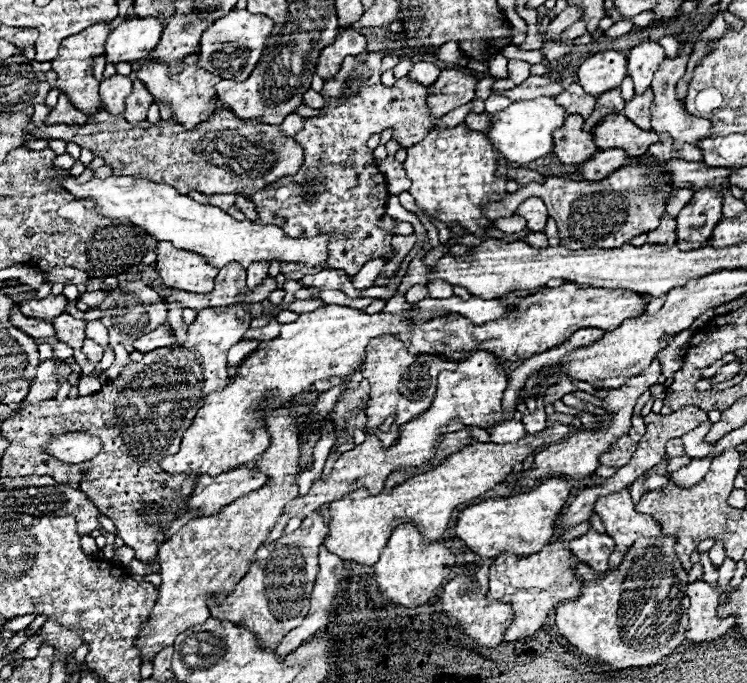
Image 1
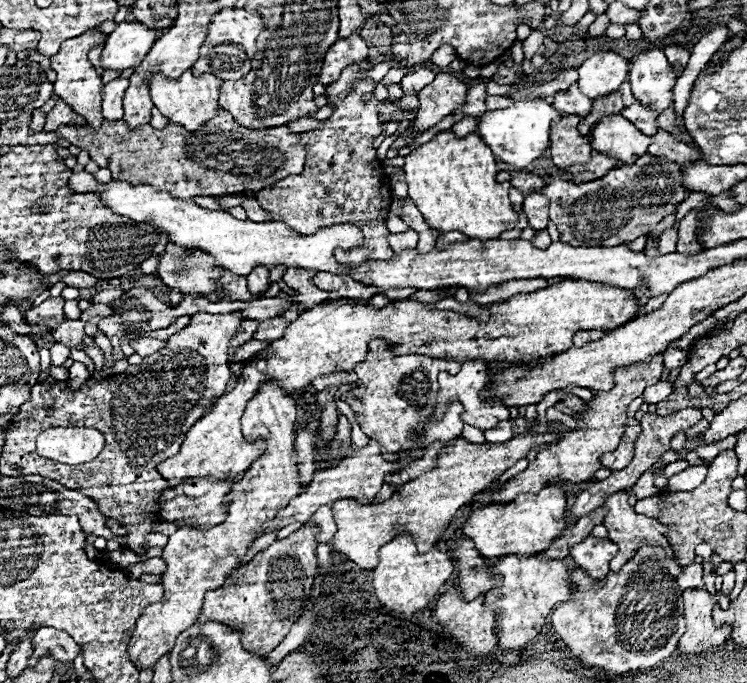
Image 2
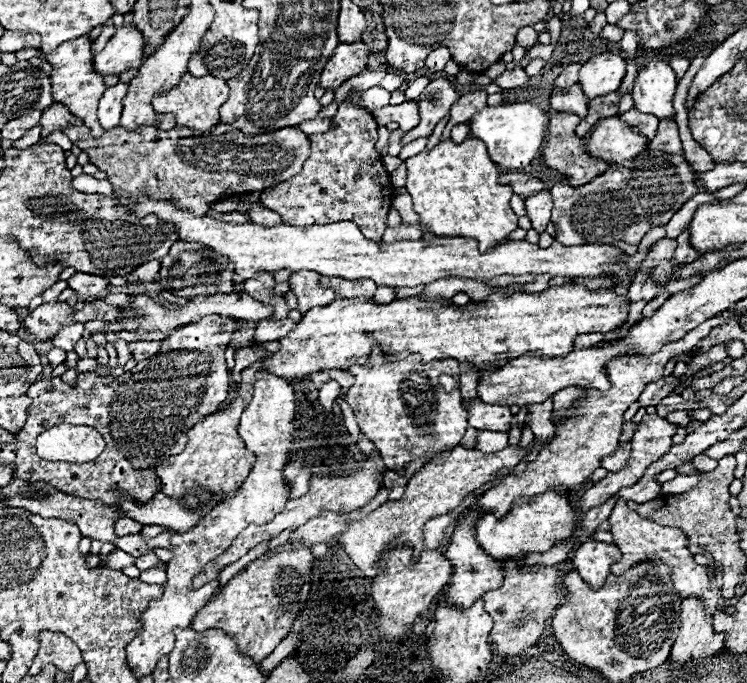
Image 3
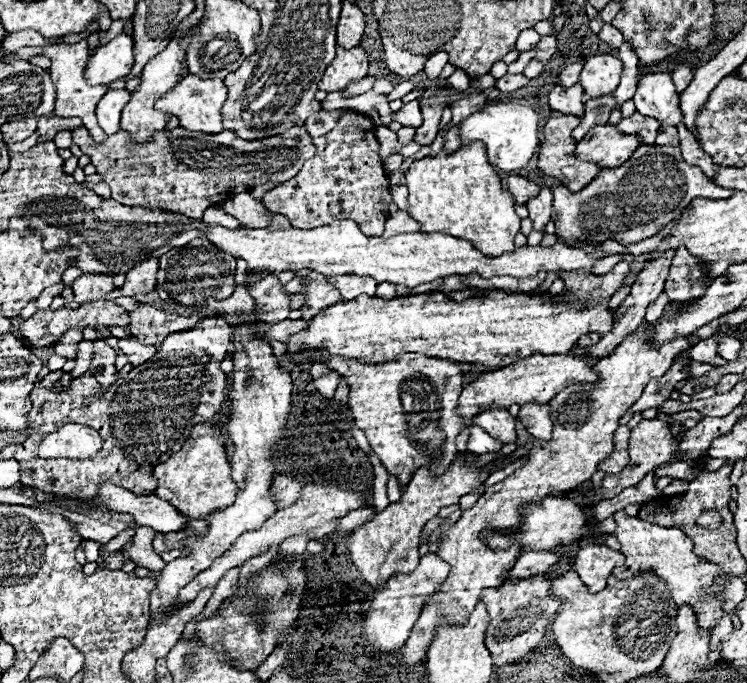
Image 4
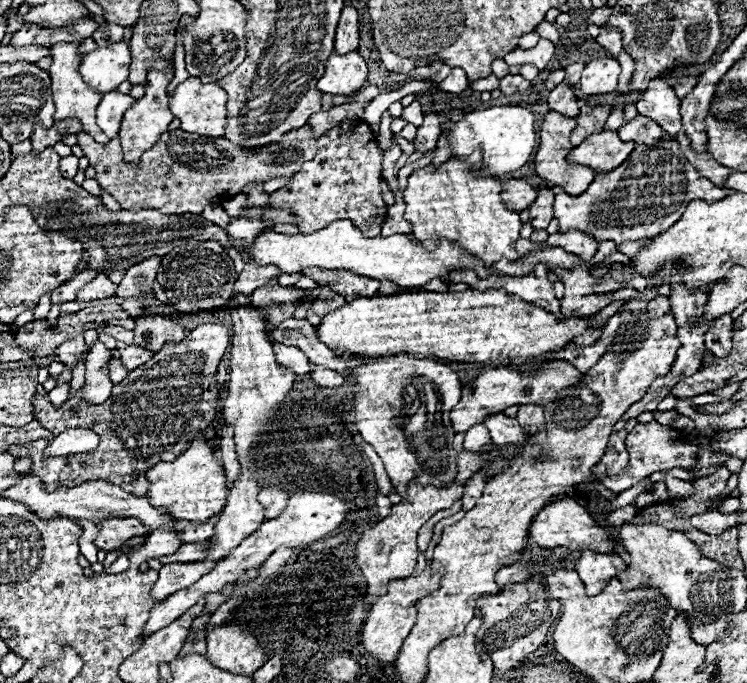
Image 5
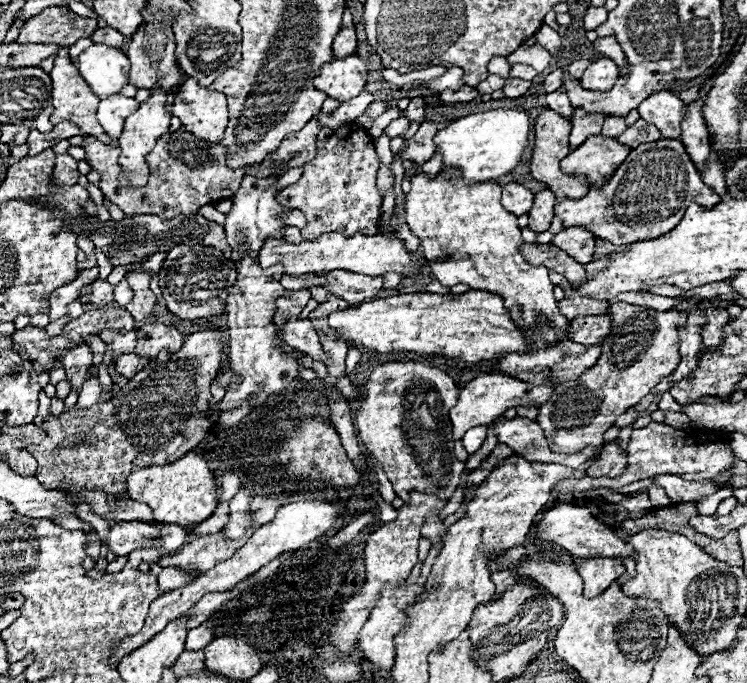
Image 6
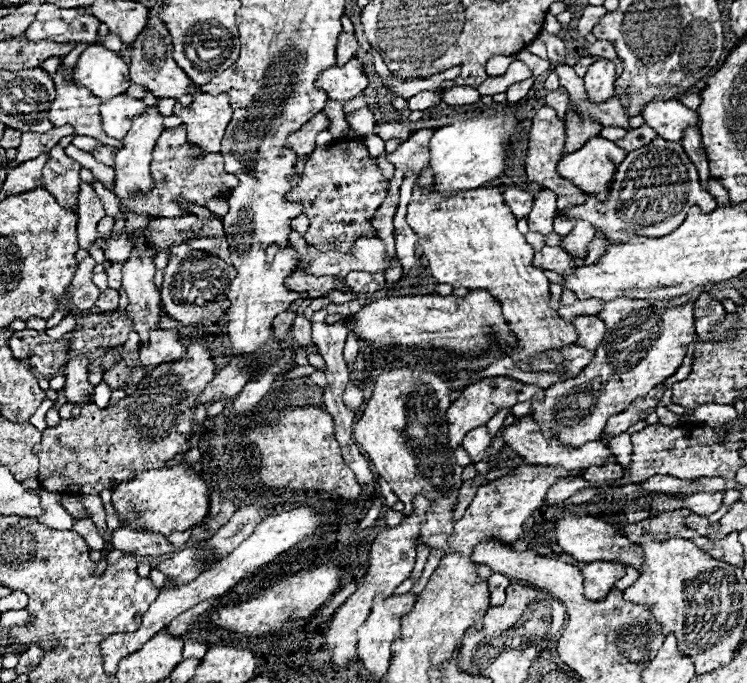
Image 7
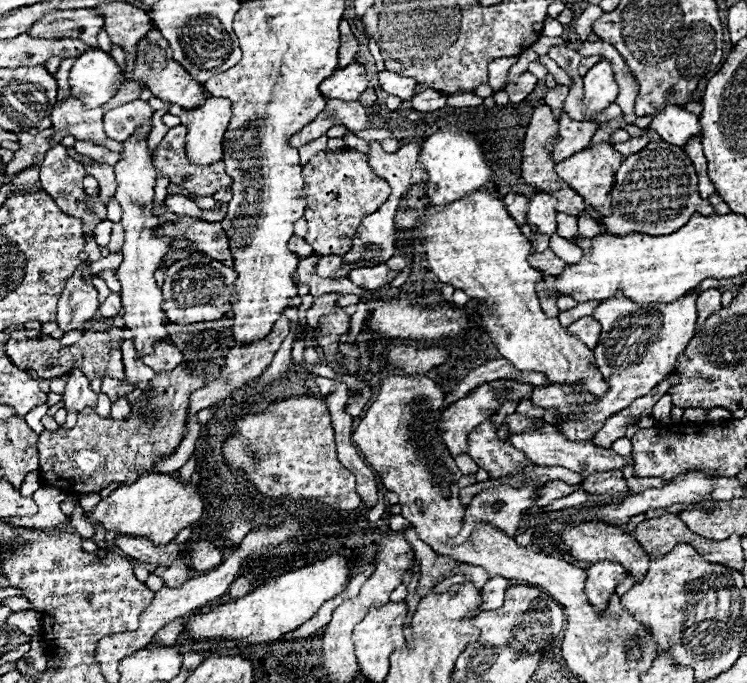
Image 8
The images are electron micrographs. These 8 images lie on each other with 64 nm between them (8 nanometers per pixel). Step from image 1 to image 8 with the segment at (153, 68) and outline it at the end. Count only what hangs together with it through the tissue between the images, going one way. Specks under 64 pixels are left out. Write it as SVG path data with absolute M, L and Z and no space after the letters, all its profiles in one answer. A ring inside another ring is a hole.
M210 96L200 108L180 108L180 106L172 106L170 114L178 116L182 120L182 124L188 128L188 136L186 136L186 154L188 158L198 164L198 166L206 166L206 164L214 164L218 160L222 160L222 140L224 140L224 132L228 128L232 110L230 110L230 100L226 98L214 98Z

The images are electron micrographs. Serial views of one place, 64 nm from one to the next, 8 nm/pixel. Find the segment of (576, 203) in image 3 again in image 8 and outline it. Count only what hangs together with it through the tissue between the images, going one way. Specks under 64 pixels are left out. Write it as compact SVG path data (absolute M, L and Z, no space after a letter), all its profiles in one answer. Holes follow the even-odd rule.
M650 142L642 152L624 158L622 166L616 170L616 182L610 196L610 216L598 216L592 206L586 206L584 212L604 224L606 232L612 236L624 236L630 232L664 236L666 232L682 228L694 212L700 212L702 216L710 216L714 212L712 204L698 192L698 176L684 150L666 142Z

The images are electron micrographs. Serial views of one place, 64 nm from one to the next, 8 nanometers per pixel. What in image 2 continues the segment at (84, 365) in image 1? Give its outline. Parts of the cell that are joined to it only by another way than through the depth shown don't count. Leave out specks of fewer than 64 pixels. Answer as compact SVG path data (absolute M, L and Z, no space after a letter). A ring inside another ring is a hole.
M72 348L70 350L70 358L73 361L83 363L86 366L86 368L87 368L87 370L89 371L90 374L93 373L96 370L95 364L87 356L87 354L85 353L84 350L78 350L78 349Z

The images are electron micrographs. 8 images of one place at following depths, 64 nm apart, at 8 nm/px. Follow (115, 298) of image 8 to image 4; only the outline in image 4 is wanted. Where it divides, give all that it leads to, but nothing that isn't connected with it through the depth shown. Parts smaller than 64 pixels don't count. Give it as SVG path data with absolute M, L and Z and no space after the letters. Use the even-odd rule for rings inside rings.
M82 274L70 286L74 290L78 304L90 302L90 300L100 300L116 288L112 284L112 278L104 276L104 274Z

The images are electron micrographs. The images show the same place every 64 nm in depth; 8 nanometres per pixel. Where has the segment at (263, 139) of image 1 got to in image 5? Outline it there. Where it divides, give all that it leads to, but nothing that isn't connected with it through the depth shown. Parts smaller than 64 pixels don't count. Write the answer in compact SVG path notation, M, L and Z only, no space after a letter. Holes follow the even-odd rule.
M310 126L286 132L280 142L262 148L242 148L222 138L204 138L184 132L180 128L164 132L160 140L142 152L136 164L122 162L120 136L110 138L108 144L94 142L86 132L80 132L78 146L96 168L96 180L106 188L122 208L156 208L162 214L196 214L200 216L208 204L224 204L234 198L250 182L266 182L272 178L294 176L306 160L316 156L316 138Z

